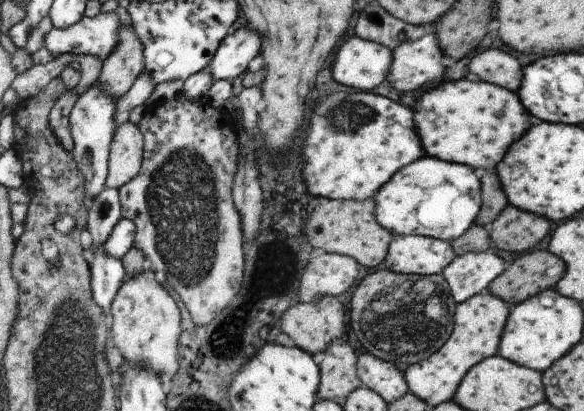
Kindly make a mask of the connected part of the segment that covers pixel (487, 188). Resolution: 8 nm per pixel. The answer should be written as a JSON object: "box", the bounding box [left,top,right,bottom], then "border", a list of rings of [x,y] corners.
{"box":[476,173,508,228],"border":[[[486,173],[481,178],[481,182],[482,209],[476,218],[476,223],[479,226],[486,228],[494,221],[494,218],[508,203],[495,173]]]}

